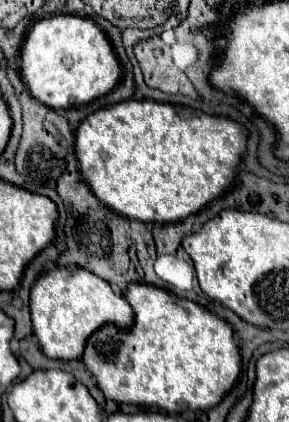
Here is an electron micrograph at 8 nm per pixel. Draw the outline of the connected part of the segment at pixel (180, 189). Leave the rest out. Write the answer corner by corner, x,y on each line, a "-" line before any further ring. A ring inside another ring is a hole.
129,99
99,109
81,121
75,133
75,155
85,183
103,205
129,219
173,223
197,213
231,185
245,153
245,141
243,127
231,119
193,113
181,105
151,99

